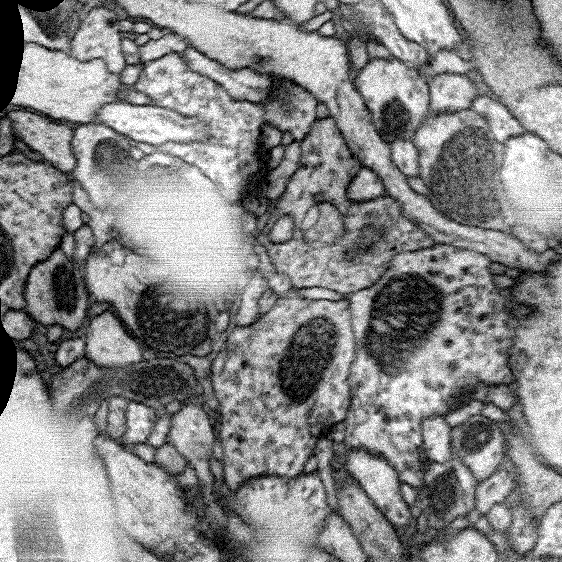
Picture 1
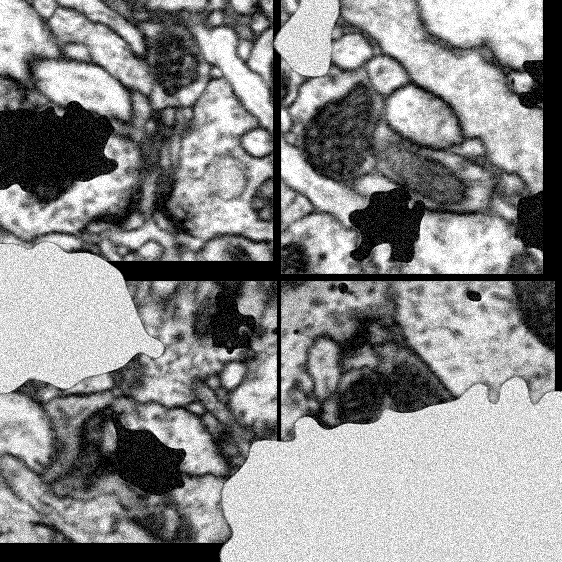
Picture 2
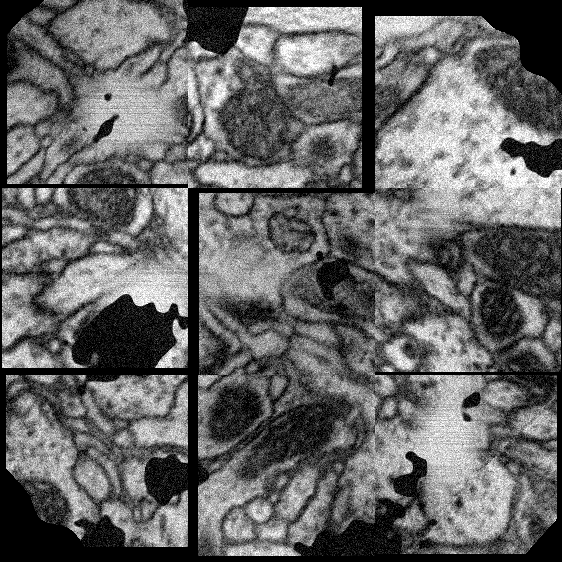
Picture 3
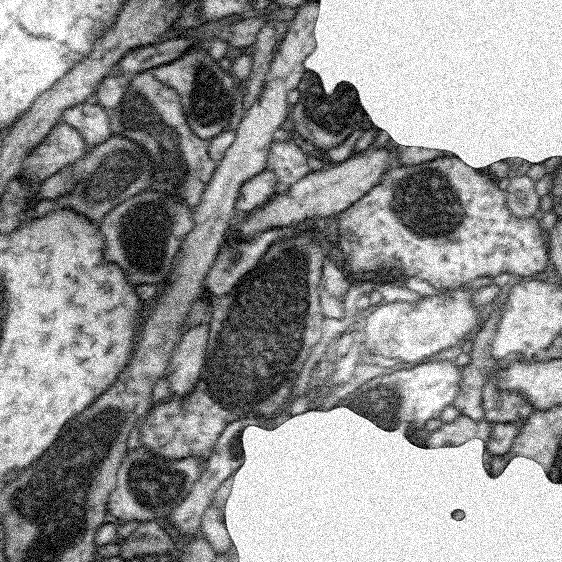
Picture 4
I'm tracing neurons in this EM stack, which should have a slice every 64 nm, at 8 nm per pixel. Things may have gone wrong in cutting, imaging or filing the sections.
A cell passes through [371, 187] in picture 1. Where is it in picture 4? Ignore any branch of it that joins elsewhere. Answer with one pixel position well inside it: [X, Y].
[254, 193]

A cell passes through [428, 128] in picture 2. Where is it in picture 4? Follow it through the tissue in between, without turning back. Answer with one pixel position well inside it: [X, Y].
[64, 146]

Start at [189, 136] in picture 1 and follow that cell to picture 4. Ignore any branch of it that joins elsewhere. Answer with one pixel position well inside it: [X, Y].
[325, 193]

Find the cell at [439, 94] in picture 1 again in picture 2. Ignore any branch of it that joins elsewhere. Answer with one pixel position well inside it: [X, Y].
[349, 52]

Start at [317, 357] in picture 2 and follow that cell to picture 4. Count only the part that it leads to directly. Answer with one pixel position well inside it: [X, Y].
[183, 366]

